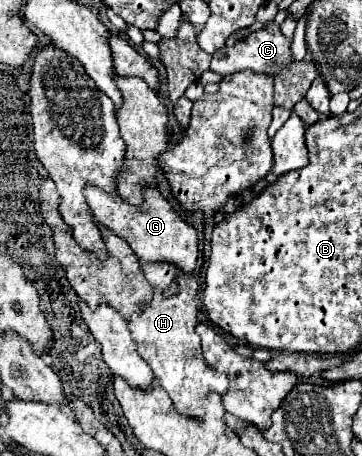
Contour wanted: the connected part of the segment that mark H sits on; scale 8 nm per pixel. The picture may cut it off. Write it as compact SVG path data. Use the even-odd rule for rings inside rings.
M141 263L141 267L145 273L145 279L153 287L153 301L145 307L145 311L141 315L135 315L129 329L131 329L131 337L135 339L135 343L139 347L139 355L153 367L155 377L159 379L159 383L165 387L165 391L173 399L175 409L187 417L195 417L197 421L207 419L207 423L211 423L213 419L223 419L223 423L233 431L253 427L251 423L245 423L243 419L237 419L229 412L226 412L225 422L225 408L222 398L229 389L227 375L223 375L207 365L203 351L201 351L201 339L195 333L197 313L199 313L199 283L197 283L197 279L193 275L181 273L179 269L175 269L169 263L165 263L165 265ZM171 285L177 285L179 291L175 295L167 297L165 291Z

